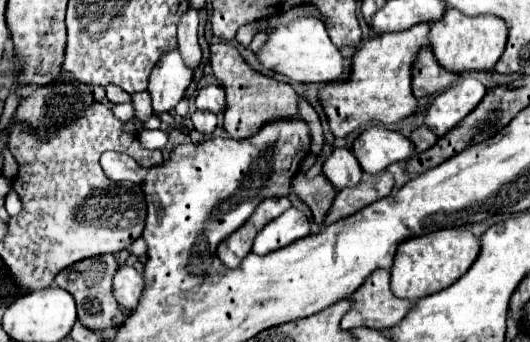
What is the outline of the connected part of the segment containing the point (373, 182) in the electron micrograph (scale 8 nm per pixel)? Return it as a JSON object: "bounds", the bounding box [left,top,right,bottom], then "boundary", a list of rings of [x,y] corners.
{"bounds":[324,172,394,224],"boundary":[[[380,172],[374,176],[364,178],[358,186],[354,188],[344,188],[336,194],[336,200],[332,202],[324,222],[326,224],[334,224],[336,220],[342,220],[346,216],[356,214],[358,210],[362,210],[364,206],[386,198],[394,188],[394,178],[390,172]]]}

